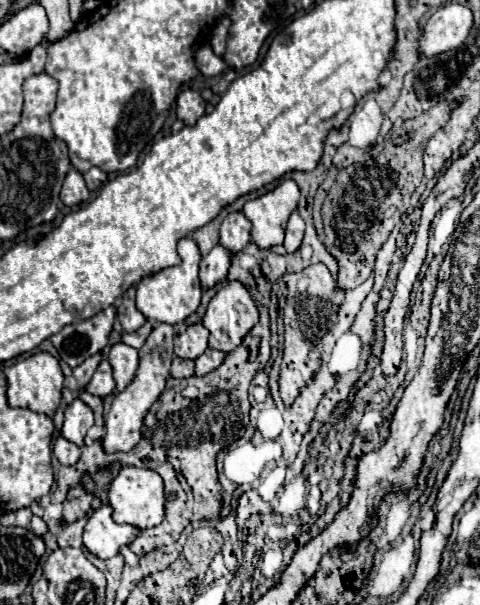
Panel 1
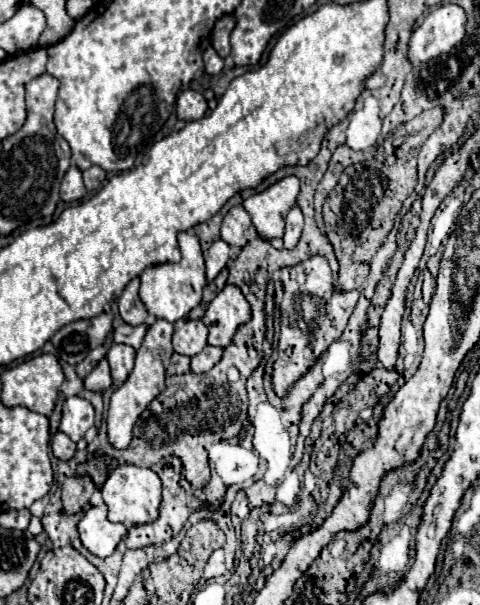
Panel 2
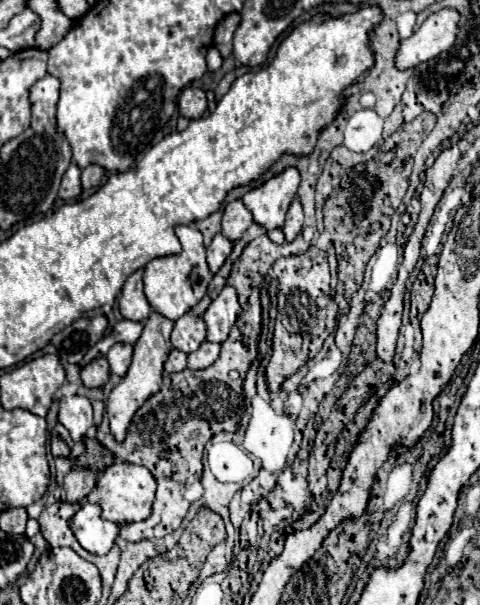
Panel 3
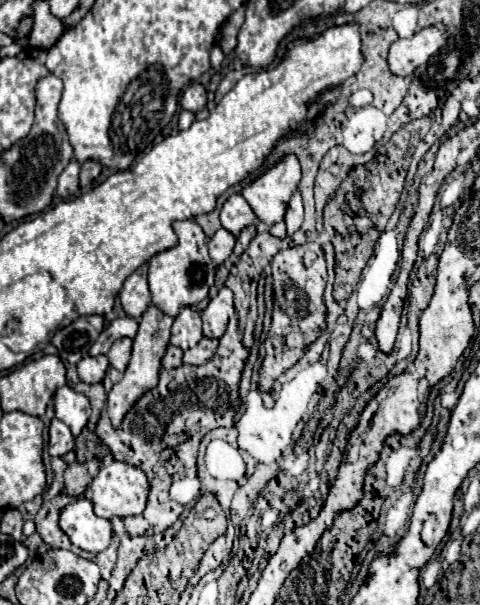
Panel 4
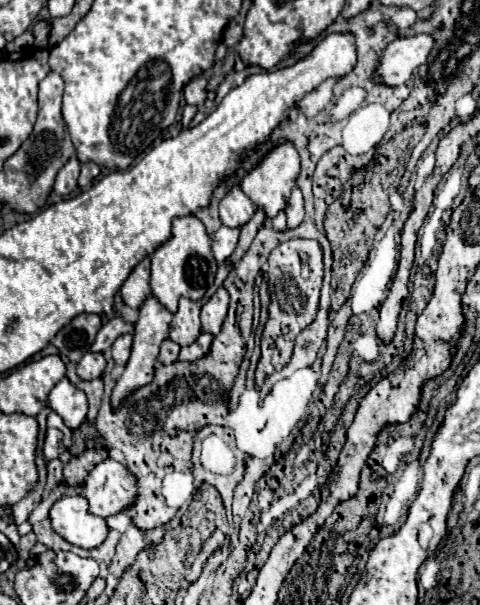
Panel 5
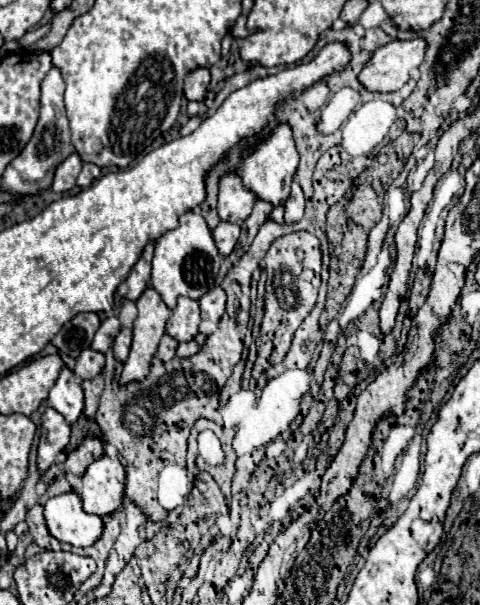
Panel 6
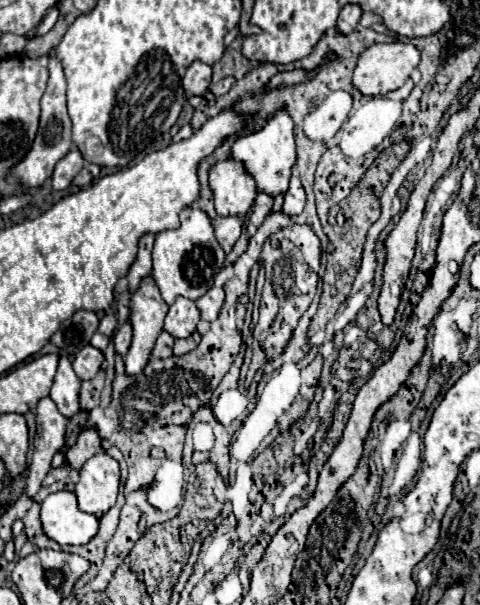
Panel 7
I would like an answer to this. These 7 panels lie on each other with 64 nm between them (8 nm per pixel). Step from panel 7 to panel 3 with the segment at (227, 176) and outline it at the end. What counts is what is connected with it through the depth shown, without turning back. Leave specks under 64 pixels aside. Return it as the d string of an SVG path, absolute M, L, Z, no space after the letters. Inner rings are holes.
M232 200L226 204L222 214L222 234L230 240L240 240L252 222L254 222L252 212L248 212L244 202Z

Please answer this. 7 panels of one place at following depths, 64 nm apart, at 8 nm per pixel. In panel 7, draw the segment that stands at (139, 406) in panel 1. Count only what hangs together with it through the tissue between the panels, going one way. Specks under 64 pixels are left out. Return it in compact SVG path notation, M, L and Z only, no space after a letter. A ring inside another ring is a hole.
M146 276L140 282L140 288L130 294L130 322L134 328L134 338L126 354L126 374L140 374L150 358L150 350L162 332L164 316L168 304L162 300L160 290L152 276Z

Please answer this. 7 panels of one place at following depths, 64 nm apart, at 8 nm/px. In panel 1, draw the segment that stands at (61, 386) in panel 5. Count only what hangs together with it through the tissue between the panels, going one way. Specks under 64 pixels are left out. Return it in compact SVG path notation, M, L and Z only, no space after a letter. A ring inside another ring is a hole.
M74 398L66 412L64 412L64 426L62 426L62 436L78 446L82 446L82 440L88 432L88 428L94 426L94 416L88 404L84 404L80 398Z

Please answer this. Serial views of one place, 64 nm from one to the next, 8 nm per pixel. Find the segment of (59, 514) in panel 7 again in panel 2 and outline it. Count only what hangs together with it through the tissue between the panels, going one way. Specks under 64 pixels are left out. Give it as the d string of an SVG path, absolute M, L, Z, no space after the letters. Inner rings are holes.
M86 506L78 522L82 544L98 558L106 558L116 550L116 544L126 534L124 524L112 524L106 518L106 506Z

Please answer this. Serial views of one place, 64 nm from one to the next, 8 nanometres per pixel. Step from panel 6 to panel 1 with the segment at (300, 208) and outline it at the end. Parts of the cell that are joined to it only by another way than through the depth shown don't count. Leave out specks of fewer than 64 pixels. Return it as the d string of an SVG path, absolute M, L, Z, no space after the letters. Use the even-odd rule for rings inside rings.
M294 210L290 220L288 220L288 226L286 226L286 240L284 240L286 252L298 250L298 246L302 242L302 236L304 236L304 220L298 214L298 210Z

